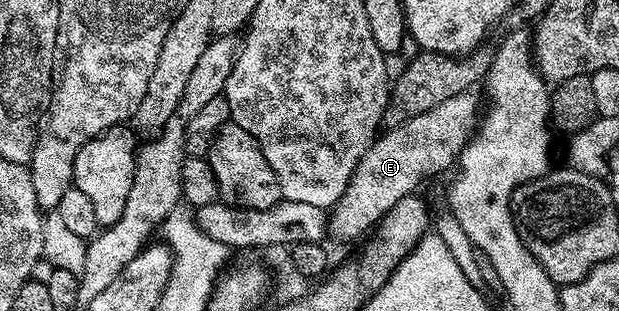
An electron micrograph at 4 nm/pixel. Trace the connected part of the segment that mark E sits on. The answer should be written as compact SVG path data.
M465 90L448 100L444 104L436 104L436 108L428 108L428 112L411 114L399 126L394 126L390 131L379 133L374 142L364 152L360 164L352 172L348 180L348 188L328 214L328 234L332 239L339 238L342 242L350 242L353 238L361 236L365 230L371 231L384 217L391 208L400 200L411 197L414 190L421 184L422 178L428 178L432 174L442 174L446 169L451 169L455 165L452 161L452 154L462 155L462 149L470 141L472 131L480 118L480 106L478 110L478 98L474 92Z

